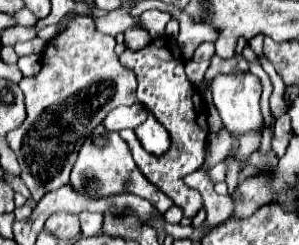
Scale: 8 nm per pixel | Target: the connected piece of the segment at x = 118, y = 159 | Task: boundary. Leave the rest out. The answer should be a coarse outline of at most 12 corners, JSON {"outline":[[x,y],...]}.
{"outline":[[98,125],[70,175],[76,191],[122,191],[161,214],[174,205],[140,173],[128,143]]}

